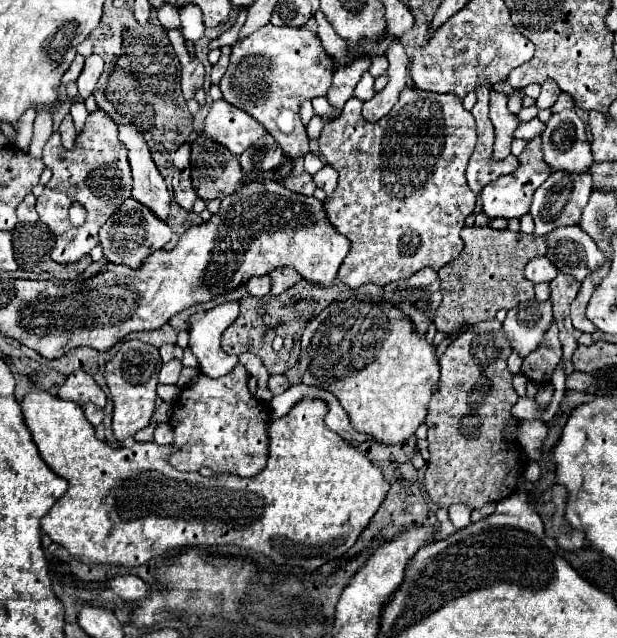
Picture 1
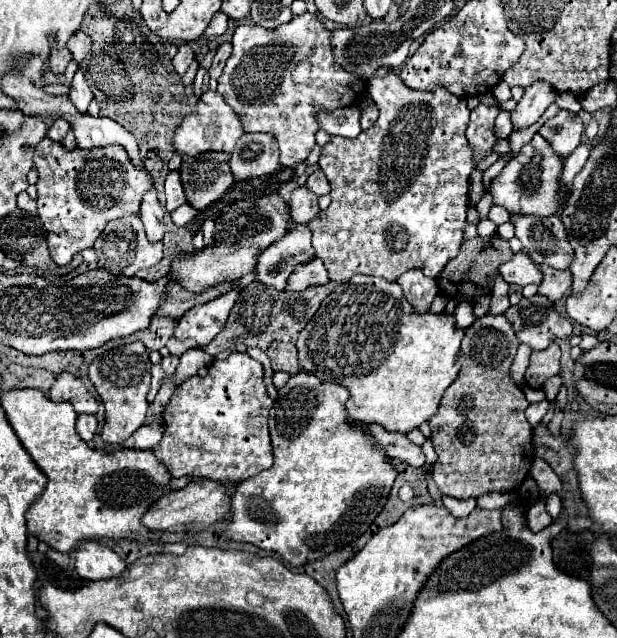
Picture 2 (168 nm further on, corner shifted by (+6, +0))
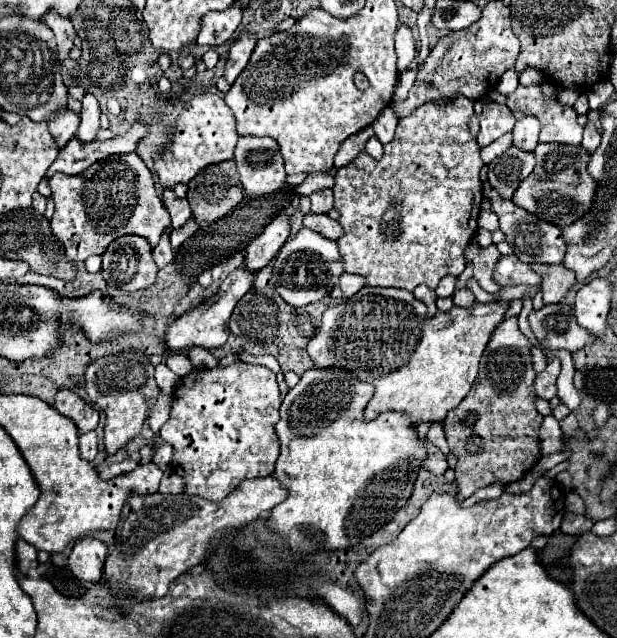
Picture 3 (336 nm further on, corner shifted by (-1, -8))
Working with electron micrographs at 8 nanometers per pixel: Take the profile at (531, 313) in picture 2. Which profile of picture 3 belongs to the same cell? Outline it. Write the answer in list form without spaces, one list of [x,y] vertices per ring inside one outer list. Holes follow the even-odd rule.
[[[546,305],[540,311],[532,311],[528,321],[536,339],[548,349],[578,351],[596,341],[594,335],[576,323],[570,305]]]

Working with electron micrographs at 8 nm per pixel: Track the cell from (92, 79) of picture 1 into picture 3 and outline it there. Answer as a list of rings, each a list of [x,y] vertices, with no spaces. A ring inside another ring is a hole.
[[[86,93],[82,99],[82,121],[76,131],[76,137],[80,143],[92,143],[96,139],[96,133],[100,129],[100,107],[92,93]]]

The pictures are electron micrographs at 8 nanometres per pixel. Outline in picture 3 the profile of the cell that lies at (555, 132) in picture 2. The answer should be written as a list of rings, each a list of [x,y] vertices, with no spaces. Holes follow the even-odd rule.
[[[530,85],[506,95],[506,105],[516,119],[534,115],[540,119],[542,143],[570,143],[580,145],[582,127],[576,123],[576,111],[570,105],[558,103],[554,97],[544,97],[540,85]]]

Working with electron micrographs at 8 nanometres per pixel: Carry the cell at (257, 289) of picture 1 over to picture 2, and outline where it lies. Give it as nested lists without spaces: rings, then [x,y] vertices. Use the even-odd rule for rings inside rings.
[[[295,223],[295,227],[291,227],[283,239],[275,241],[259,255],[259,263],[255,267],[257,281],[283,291],[285,281],[295,271],[295,267],[309,261],[311,257],[315,257],[311,247],[311,231],[307,225]]]

